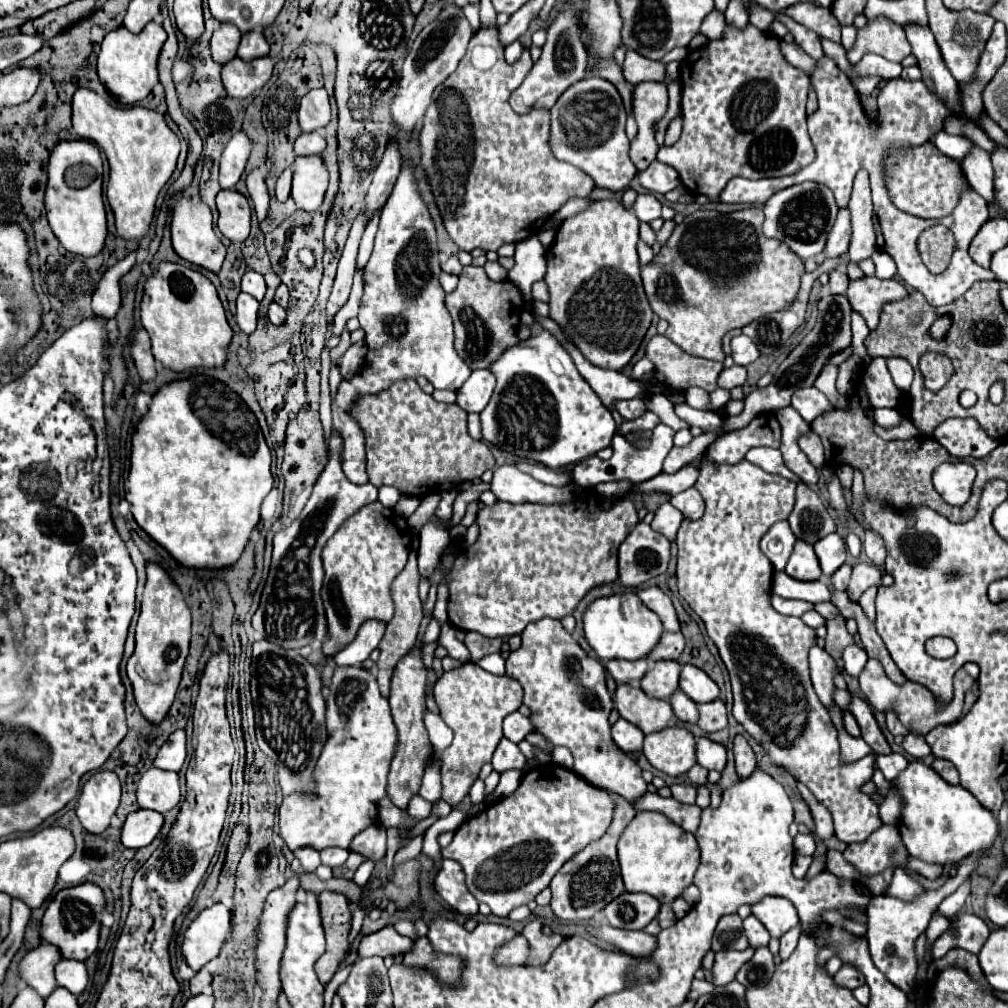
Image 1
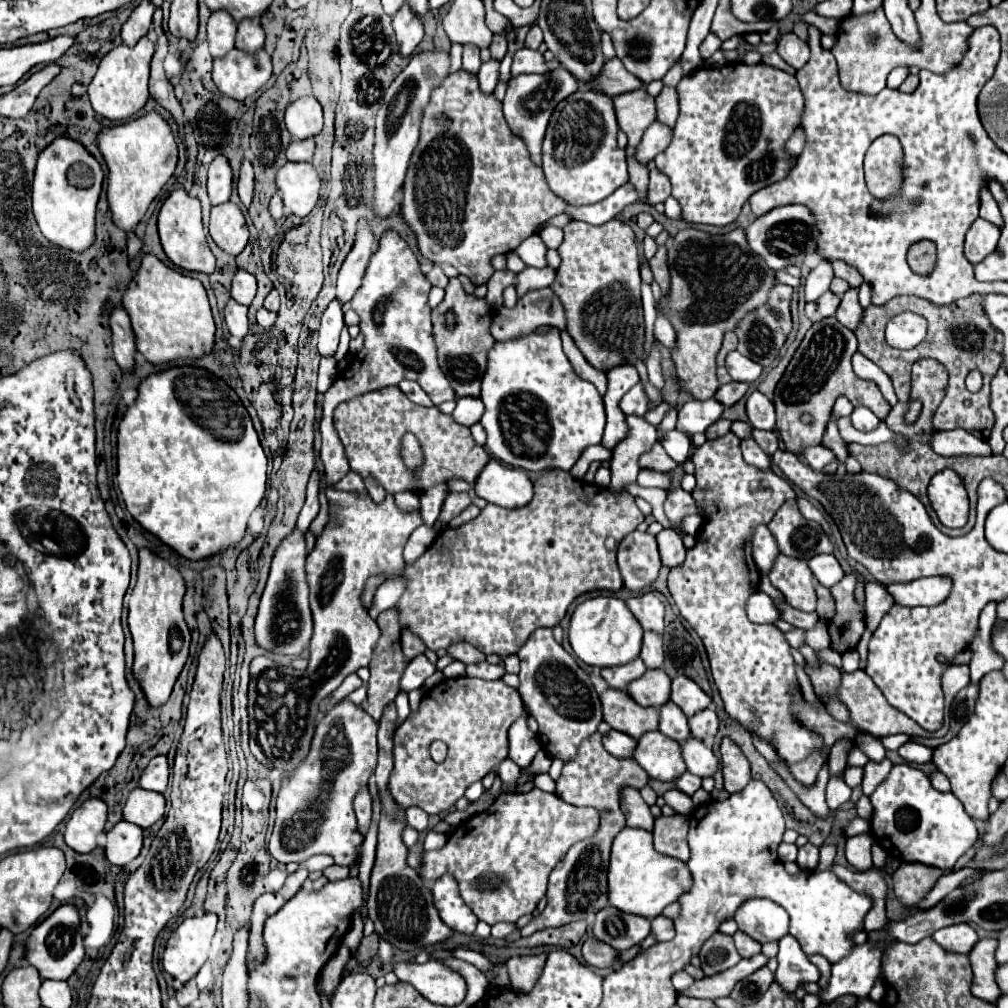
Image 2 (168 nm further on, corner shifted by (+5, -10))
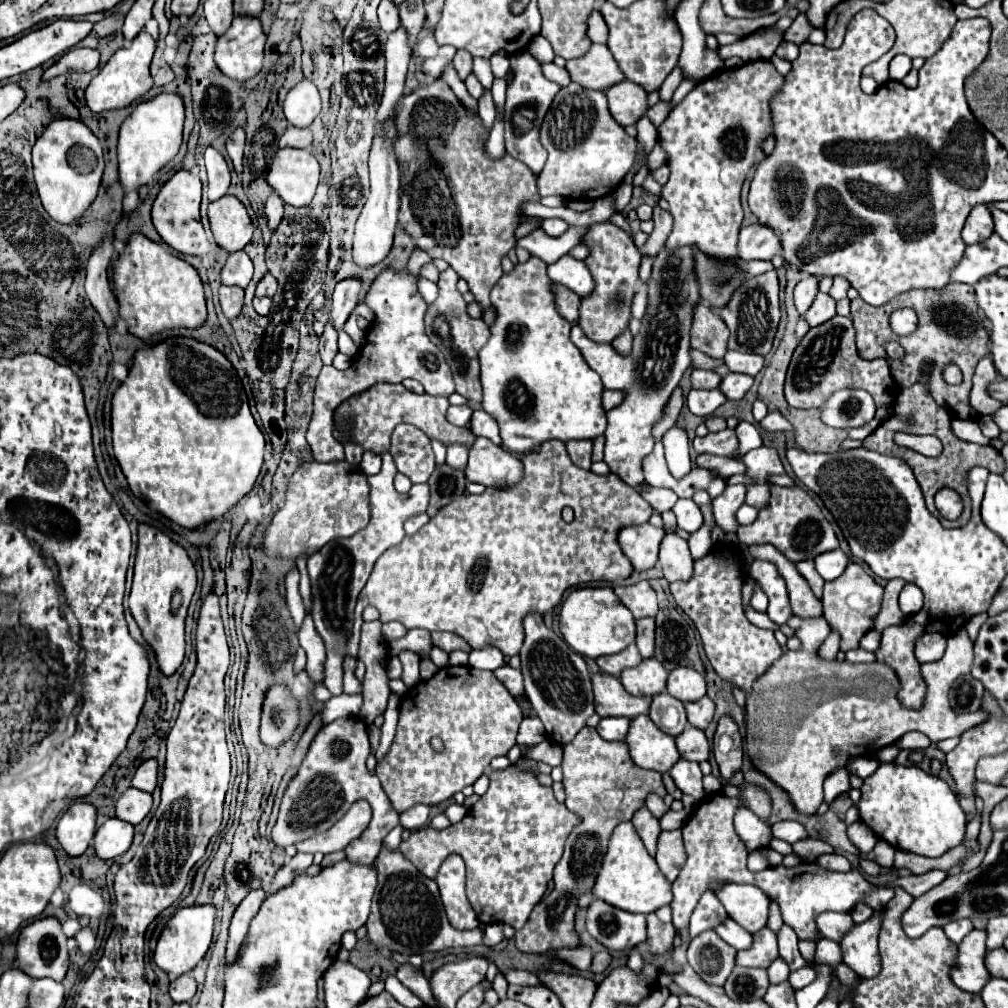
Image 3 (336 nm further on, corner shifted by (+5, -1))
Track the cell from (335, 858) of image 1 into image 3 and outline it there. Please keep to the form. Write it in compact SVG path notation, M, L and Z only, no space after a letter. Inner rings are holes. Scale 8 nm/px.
M355 802L351 806L351 810L329 830L323 832L319 836L313 836L309 840L303 840L296 845L299 852L321 852L321 854L329 854L329 852L337 852L343 850L351 840L355 840L369 824L371 820L371 808L367 802Z

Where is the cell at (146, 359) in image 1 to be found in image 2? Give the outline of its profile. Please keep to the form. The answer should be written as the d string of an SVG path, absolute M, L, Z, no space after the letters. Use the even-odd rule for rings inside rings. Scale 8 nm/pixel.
M113 307L109 311L109 327L111 327L111 339L113 339L113 355L115 361L123 371L131 371L135 365L135 337L131 329L129 315L121 307Z

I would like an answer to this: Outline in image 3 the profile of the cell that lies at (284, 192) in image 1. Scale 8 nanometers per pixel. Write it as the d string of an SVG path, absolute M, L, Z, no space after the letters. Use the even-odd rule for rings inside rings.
M271 194L265 202L265 214L269 220L269 228L277 228L283 218L283 200L277 194Z

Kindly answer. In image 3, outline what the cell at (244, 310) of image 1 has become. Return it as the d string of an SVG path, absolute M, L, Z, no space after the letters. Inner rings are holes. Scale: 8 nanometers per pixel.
M221 286L219 288L221 310L227 320L235 320L243 308L243 288L237 286Z

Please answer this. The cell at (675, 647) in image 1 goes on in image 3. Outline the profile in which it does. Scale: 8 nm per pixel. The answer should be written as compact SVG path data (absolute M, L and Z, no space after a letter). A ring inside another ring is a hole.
M641 618L637 620L637 638L635 644L643 658L651 658L655 652L655 620Z

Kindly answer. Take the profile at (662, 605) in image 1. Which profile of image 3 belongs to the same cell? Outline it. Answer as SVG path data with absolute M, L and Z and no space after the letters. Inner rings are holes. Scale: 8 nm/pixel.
M639 582L633 586L617 586L615 594L633 612L635 618L647 618L647 616L653 618L659 610L657 594L649 582Z

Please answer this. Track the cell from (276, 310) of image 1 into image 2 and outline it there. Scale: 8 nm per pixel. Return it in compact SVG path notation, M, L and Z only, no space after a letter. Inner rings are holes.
M259 309L259 311L257 311L257 323L259 323L261 327L265 327L265 329L273 327L275 319L277 319L277 313L273 313L273 311L267 311L267 309Z

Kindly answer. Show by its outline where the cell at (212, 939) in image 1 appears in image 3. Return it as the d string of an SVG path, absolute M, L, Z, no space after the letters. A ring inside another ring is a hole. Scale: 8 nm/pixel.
M213 904L189 906L189 908L181 908L179 912L175 912L175 916L167 922L167 926L163 928L163 932L159 936L157 948L153 952L155 964L171 976L181 976L181 974L193 970L195 964L205 956L205 952L211 944L213 922L215 922L215 906Z

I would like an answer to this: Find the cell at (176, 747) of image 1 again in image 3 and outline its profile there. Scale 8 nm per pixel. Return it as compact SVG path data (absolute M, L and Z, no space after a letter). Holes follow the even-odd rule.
M145 760L139 768L137 774L133 776L133 786L145 792L153 792L157 786L157 760Z

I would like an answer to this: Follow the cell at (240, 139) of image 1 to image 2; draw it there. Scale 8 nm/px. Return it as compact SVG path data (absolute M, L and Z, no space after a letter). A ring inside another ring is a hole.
M217 155L211 165L209 165L209 175L207 175L207 189L209 189L209 199L211 205L221 205L227 203L231 197L231 187L233 187L233 173L223 155Z

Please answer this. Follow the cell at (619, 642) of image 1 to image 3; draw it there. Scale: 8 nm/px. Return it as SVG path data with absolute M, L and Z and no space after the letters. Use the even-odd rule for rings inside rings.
M577 588L573 590L563 606L559 616L559 630L565 642L587 658L599 658L607 654L617 654L635 642L635 620L629 608L617 600L613 588Z

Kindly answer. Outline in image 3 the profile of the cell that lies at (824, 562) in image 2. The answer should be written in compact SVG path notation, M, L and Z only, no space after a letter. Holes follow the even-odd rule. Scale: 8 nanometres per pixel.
M837 548L833 552L823 552L821 556L817 556L815 568L821 574L821 578L829 582L829 580L835 580L843 574L843 570L847 568L847 562L849 562L849 558Z

